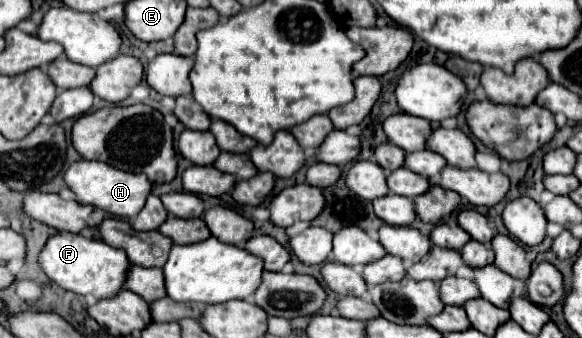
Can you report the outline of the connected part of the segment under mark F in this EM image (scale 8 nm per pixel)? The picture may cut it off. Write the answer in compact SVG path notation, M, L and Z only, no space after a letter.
M56 232L50 236L38 256L38 264L44 274L60 288L82 296L92 296L96 300L114 296L124 286L124 276L130 266L124 252L108 246L102 240L90 240L72 232Z

